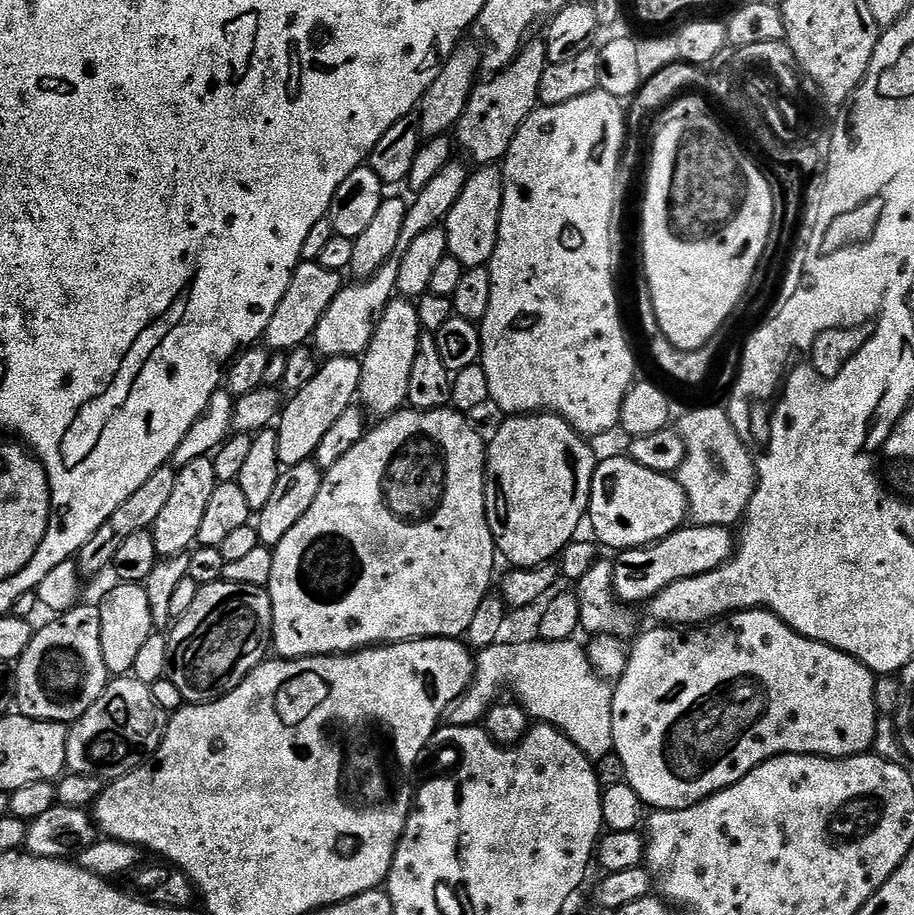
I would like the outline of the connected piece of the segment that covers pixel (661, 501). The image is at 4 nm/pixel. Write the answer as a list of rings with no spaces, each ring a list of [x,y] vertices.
[[[624,454],[597,463],[587,519],[590,524],[592,520],[591,535],[601,545],[623,550],[653,544],[677,532],[687,516],[688,499],[675,475],[646,470]]]

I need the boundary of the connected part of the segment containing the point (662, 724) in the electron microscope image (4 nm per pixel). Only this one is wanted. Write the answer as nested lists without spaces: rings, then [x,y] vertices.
[[[747,608],[744,612],[733,612],[723,618],[717,618],[699,626],[652,626],[649,632],[642,632],[635,637],[635,640],[637,639],[636,645],[633,648],[631,646],[630,651],[627,653],[625,670],[620,678],[615,681],[612,689],[612,717],[614,718],[614,751],[618,754],[618,758],[622,758],[622,766],[626,766],[624,779],[638,794],[638,798],[642,798],[642,802],[649,809],[661,812],[673,812],[674,810],[682,810],[695,804],[701,804],[708,796],[720,792],[723,788],[734,786],[739,780],[746,778],[746,774],[750,774],[750,770],[754,770],[762,761],[773,760],[775,756],[826,756],[833,760],[843,760],[845,756],[865,755],[876,743],[878,709],[876,705],[877,677],[874,673],[865,664],[855,660],[850,654],[846,654],[842,650],[834,650],[822,642],[811,640],[802,634],[798,634],[789,624],[782,622],[782,618],[778,618],[773,612],[768,611],[767,608]]]

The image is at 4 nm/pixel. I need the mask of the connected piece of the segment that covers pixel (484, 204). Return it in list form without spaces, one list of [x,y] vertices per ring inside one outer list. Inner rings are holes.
[[[480,166],[469,175],[458,202],[442,227],[448,236],[448,255],[465,268],[483,268],[489,263],[498,242],[498,226],[504,197],[504,173],[496,166]]]

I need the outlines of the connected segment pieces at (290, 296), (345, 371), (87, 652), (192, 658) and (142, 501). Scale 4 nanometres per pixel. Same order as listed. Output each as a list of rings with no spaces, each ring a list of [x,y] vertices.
[[[301,262],[297,264],[290,282],[284,286],[282,298],[276,301],[276,309],[270,318],[270,326],[266,326],[262,340],[272,352],[285,354],[293,348],[307,345],[316,335],[318,322],[322,314],[330,308],[330,302],[340,293],[342,287],[341,273],[326,270],[318,262]]]
[[[333,356],[319,365],[310,382],[297,392],[291,393],[288,404],[283,405],[275,425],[278,438],[278,458],[284,468],[312,460],[318,450],[318,442],[326,435],[330,426],[347,408],[353,407],[360,391],[362,363],[355,356]]]
[[[81,602],[68,612],[61,612],[45,628],[37,627],[32,634],[30,646],[14,664],[14,704],[19,715],[35,720],[49,720],[59,724],[71,725],[108,688],[110,673],[106,658],[102,658],[102,634],[100,633],[100,610],[95,603]]]
[[[225,579],[201,584],[190,610],[171,625],[167,637],[166,679],[178,686],[182,698],[189,704],[217,700],[237,688],[269,655],[272,603],[267,587],[235,584]]]
[[[171,465],[159,467],[122,506],[116,509],[99,528],[94,538],[77,553],[76,561],[81,575],[88,577],[100,573],[104,568],[106,570],[111,565],[115,554],[122,548],[122,543],[126,542],[130,535],[151,529],[153,522],[157,520],[158,515],[162,514],[163,507],[171,497],[176,473],[177,471]]]

